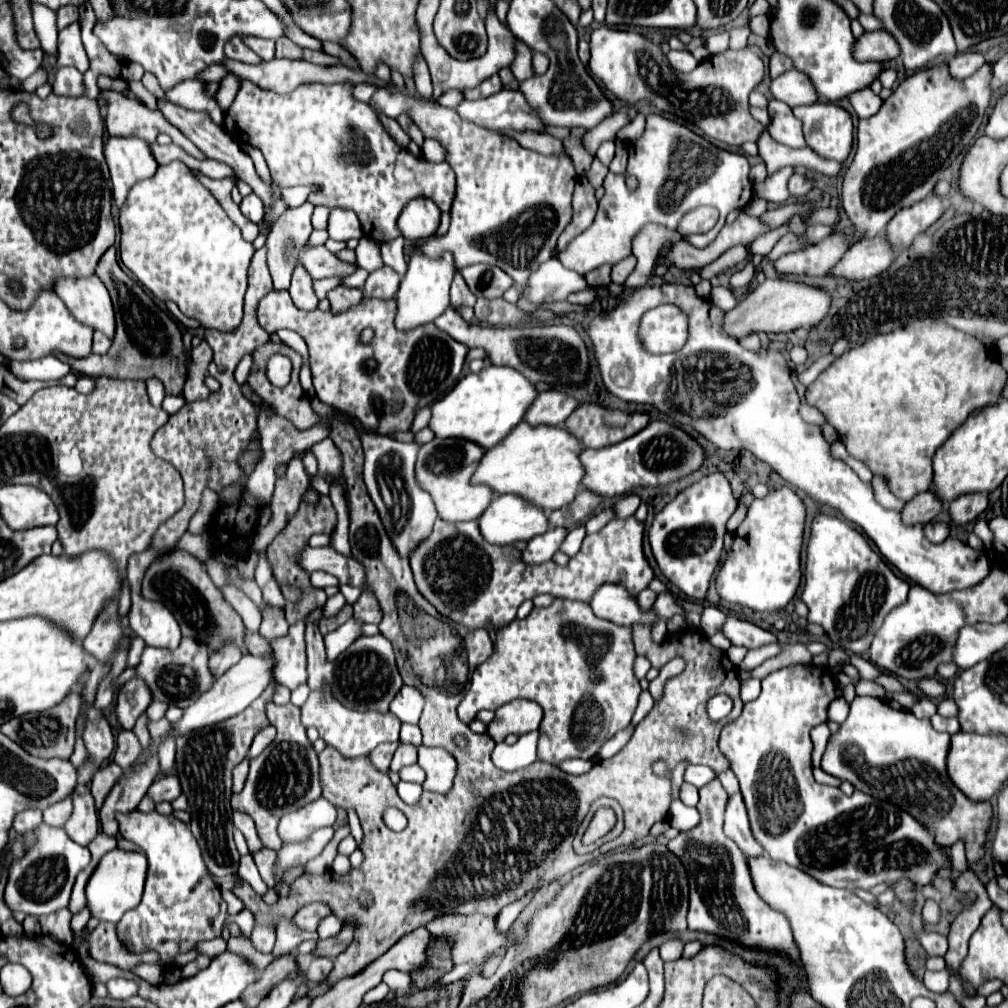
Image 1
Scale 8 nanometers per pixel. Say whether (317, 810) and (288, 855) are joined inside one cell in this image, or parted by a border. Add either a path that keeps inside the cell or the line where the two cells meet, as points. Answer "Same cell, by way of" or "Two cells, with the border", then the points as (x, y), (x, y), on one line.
Two cells, with the border (283, 844), (307, 842), (307, 840), (311, 838), (312, 833), (315, 833), (318, 829), (329, 826), (336, 827)

